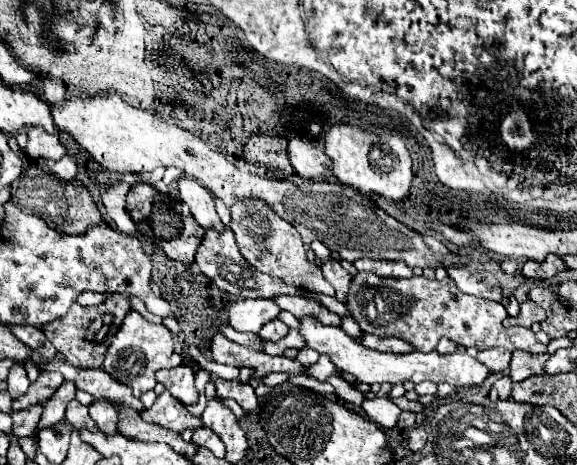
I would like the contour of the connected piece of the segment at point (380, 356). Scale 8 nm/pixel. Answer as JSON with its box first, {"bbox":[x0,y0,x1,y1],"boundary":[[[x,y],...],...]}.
{"bbox":[300,316,490,388],"boundary":[[[302,316],[300,320],[300,336],[304,338],[306,346],[330,356],[330,360],[334,362],[336,368],[356,376],[356,380],[366,382],[366,384],[402,384],[406,380],[412,380],[414,384],[422,382],[422,380],[432,380],[436,384],[440,382],[448,382],[456,388],[472,388],[472,386],[480,386],[484,382],[484,378],[490,374],[490,370],[480,364],[476,358],[468,356],[466,352],[452,352],[452,354],[438,354],[436,350],[424,354],[424,352],[412,352],[412,354],[388,354],[388,352],[378,352],[378,350],[370,350],[366,346],[362,346],[360,342],[356,342],[354,338],[350,338],[342,328],[334,328],[334,326],[326,326],[322,322],[318,322],[314,316]]]}

